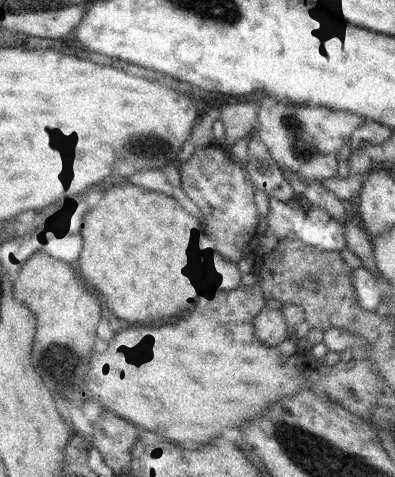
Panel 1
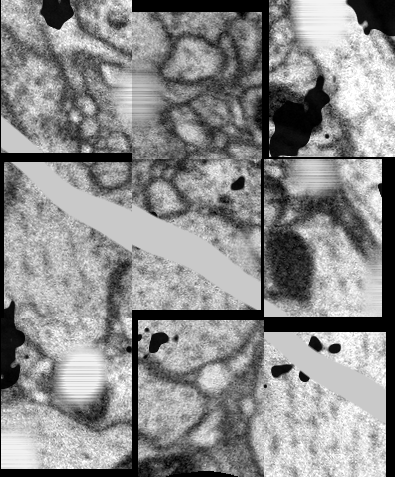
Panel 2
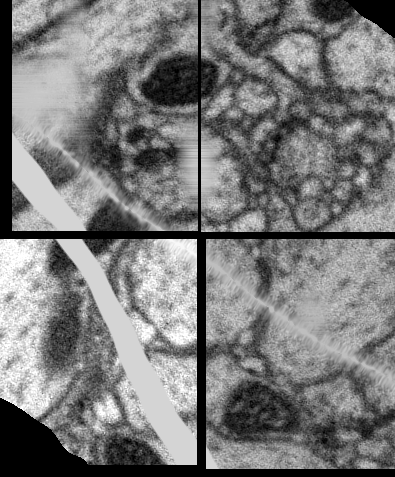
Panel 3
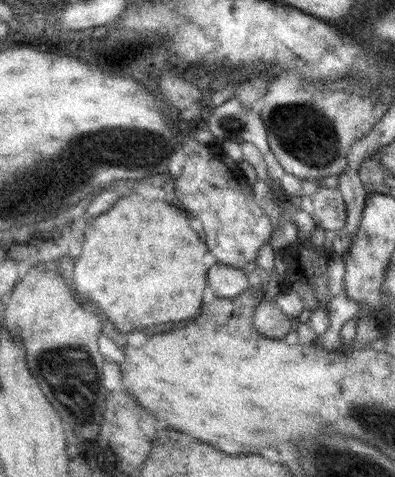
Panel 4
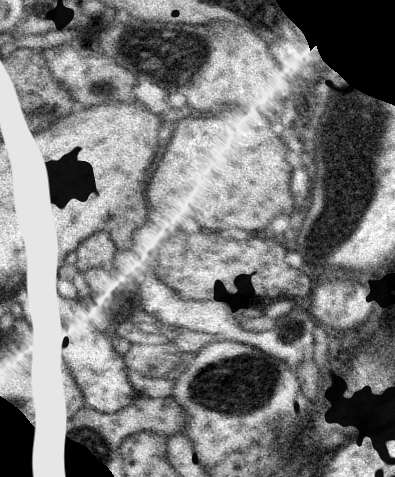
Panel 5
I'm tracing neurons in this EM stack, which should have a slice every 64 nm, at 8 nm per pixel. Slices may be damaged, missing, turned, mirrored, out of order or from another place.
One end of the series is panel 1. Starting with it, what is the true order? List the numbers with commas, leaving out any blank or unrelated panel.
1, 2, 3, 4, 5

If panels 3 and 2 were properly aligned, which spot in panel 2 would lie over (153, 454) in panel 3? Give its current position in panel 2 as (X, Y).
(127, 456)

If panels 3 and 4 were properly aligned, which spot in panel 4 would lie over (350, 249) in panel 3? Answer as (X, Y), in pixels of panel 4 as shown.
(260, 371)

